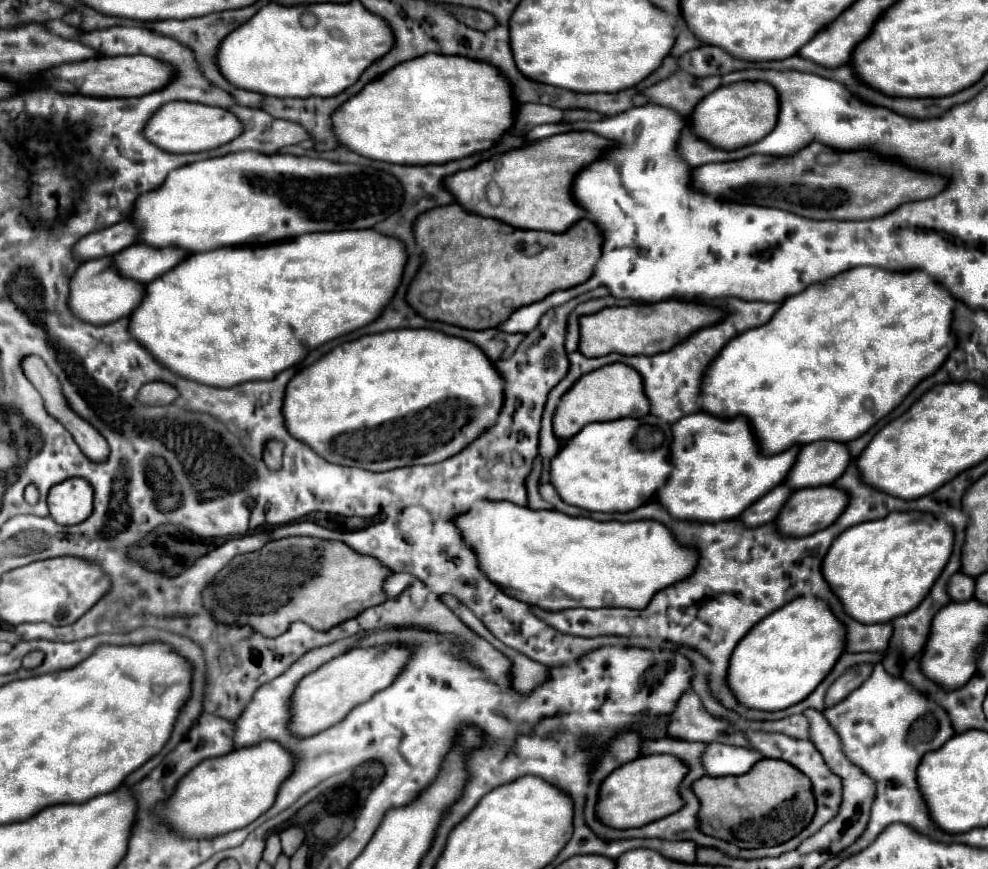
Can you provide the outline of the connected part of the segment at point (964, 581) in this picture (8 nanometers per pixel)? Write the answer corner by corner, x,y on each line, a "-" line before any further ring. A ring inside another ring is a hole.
956,573
950,577
946,585
946,593
950,595
950,601
968,601
972,599
972,577
964,577
964,573

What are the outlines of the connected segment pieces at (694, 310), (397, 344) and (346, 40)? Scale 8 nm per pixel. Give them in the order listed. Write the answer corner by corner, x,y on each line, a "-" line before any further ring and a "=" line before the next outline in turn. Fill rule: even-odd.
660,301
660,303
642,303
628,307
606,307
592,315
580,317
580,341
578,351
586,357
600,357
608,353
622,355
656,355
660,351
668,351
672,345
686,339
690,333
700,327
714,325
722,319
722,311
702,305
702,303
686,303
686,301
=
396,329
396,331
382,331
374,335
364,335
356,341
348,341
326,353
322,359
312,363
310,367
300,369
290,383
286,385
282,415
284,425
292,437
298,441
310,445
320,457
334,465
346,465
346,467
360,467
368,471
390,471
406,465
428,465
428,463
440,463
452,455
458,453
458,449
464,449
480,429
486,429
496,419
496,413
500,411
504,399
504,379
500,373
496,373
492,361
470,341
464,341
460,337
448,337
444,333
436,333
434,329
-
432,405
436,405
436,411
428,411
=
276,1
264,5
252,19
228,33
216,51
216,65
226,81
238,89
272,95
272,97
332,97
354,85
362,71
392,47
392,31
380,17
368,13
360,1
350,3
312,3
312,5
280,5

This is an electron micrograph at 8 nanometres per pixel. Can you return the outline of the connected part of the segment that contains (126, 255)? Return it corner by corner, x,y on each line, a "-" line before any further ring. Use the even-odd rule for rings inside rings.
134,243
112,255
112,267
118,275
146,285
184,257
186,253
180,253
180,249
152,249
148,245

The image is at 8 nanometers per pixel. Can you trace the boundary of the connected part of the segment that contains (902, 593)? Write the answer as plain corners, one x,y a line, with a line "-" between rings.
890,513
884,519
866,521
840,533
822,559
822,577
830,585
832,593
840,599
846,615
850,615
854,621
862,625
888,623
916,609
916,605
928,595
952,553
952,543
952,529
948,529
944,523
938,523
930,513

